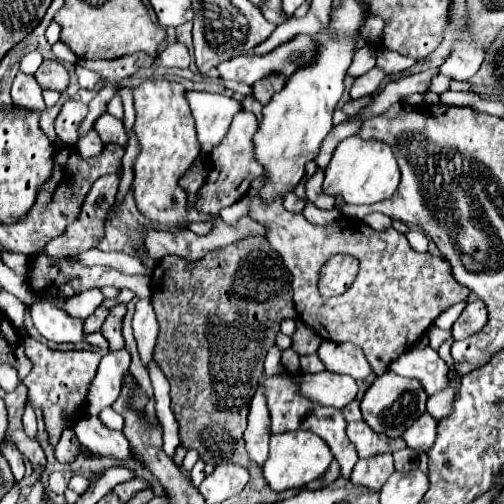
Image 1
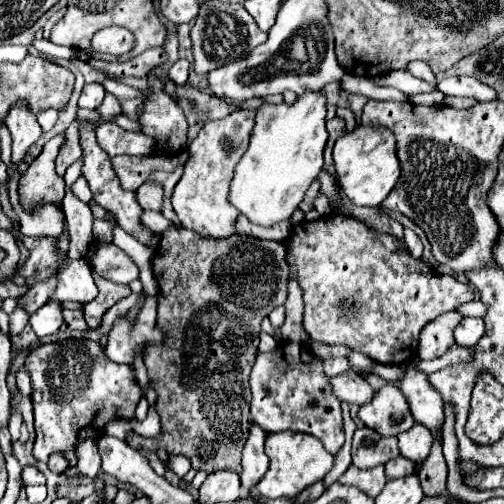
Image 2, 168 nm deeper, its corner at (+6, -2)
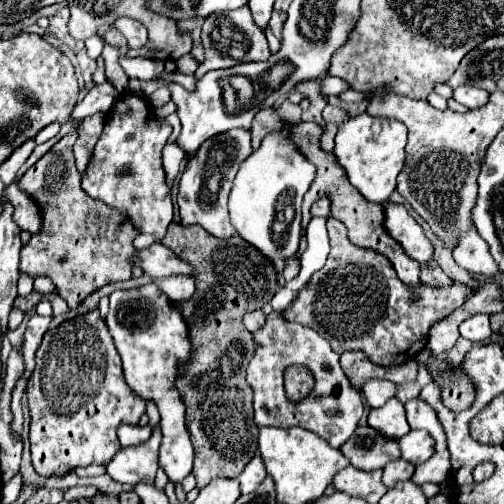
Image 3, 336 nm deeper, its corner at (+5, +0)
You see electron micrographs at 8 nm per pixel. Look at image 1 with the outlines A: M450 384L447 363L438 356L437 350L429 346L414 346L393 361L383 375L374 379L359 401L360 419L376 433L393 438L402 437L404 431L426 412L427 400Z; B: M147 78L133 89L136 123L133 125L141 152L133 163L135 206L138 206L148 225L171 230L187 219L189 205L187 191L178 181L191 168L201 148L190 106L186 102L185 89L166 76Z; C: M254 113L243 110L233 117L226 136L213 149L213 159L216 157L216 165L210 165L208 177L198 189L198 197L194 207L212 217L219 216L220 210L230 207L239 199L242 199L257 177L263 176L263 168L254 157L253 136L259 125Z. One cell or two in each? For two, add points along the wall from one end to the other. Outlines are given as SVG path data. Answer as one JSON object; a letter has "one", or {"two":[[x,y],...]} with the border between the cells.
{"A":{"two":[[388,370],[392,370],[403,377],[415,378],[429,397]]},"B":"one","C":"one"}

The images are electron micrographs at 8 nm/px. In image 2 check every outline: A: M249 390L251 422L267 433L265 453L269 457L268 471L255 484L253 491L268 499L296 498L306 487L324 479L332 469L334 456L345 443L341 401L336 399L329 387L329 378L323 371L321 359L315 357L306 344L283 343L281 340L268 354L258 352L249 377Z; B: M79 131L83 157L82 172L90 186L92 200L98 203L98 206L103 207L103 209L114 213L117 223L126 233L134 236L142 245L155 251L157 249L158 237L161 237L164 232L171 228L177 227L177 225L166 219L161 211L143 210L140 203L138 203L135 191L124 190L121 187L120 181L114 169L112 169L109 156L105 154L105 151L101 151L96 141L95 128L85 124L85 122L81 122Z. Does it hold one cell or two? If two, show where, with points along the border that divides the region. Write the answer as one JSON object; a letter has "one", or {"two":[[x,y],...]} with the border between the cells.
{"A":{"two":[[267,434],[279,431],[309,433],[333,456]]},"B":{"two":[[143,210],[140,220],[158,236]]}}

